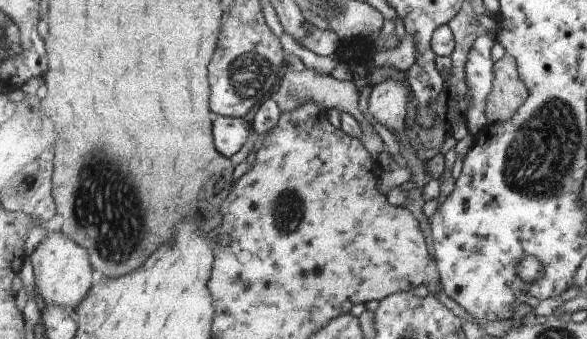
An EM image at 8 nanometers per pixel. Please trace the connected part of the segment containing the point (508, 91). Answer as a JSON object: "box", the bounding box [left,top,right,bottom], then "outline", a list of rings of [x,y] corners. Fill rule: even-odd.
{"box":[487,55,529,124],"outline":[[[504,55],[495,62],[494,86],[487,100],[489,124],[508,122],[528,100],[529,88],[519,74],[516,58]]]}

